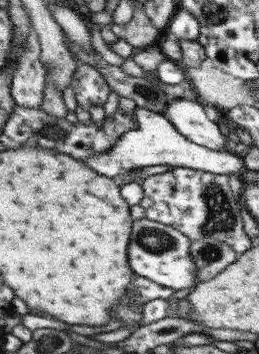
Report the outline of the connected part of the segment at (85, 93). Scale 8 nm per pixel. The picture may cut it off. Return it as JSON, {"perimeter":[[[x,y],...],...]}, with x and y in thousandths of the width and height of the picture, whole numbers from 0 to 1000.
{"perimeter":[[[324,178],[286,195],[270,240],[293,294],[336,314],[359,297],[398,302],[429,254],[390,206]]]}

